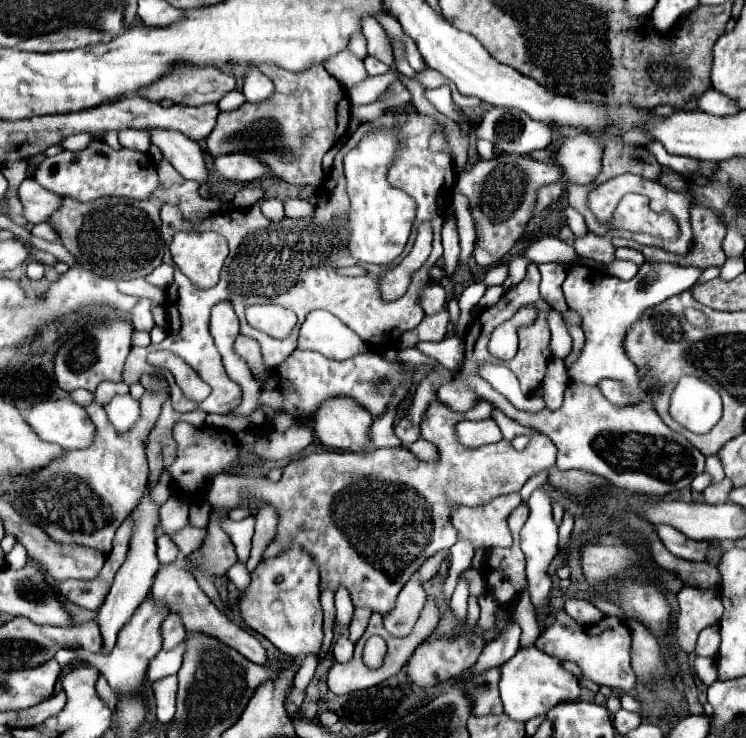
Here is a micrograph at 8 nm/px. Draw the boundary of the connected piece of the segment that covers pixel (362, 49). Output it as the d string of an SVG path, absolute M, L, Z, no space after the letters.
M357 31L355 35L351 35L351 43L347 47L351 53L355 53L359 59L367 57L367 39L363 37L361 31Z

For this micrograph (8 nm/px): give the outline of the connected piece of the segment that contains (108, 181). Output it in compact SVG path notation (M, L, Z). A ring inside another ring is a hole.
M93 139L83 151L63 151L47 157L35 171L35 181L59 197L71 197L81 203L91 203L101 197L145 199L158 186L155 161L149 153L131 149L111 149L99 139Z

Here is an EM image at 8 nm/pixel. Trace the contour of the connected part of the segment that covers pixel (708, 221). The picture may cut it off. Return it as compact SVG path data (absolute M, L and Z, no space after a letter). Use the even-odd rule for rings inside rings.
M701 203L691 205L691 229L693 229L693 245L687 255L671 255L671 253L655 253L655 247L639 247L639 243L624 238L614 238L615 248L627 247L641 251L647 261L669 261L669 263L681 263L681 265L697 265L701 269L707 269L711 265L721 267L725 263L725 253L721 247L721 241L725 237L725 223L719 221L715 211L709 207L703 207Z

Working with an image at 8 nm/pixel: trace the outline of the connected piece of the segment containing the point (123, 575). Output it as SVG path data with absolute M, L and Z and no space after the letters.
M145 495L139 503L139 507L133 511L135 517L135 531L133 531L133 539L129 545L129 553L125 563L121 565L121 569L117 571L111 591L105 599L105 603L99 609L99 617L97 623L101 627L101 635L103 635L103 653L109 653L117 641L117 633L121 631L121 627L129 621L129 617L133 615L133 611L139 607L139 603L147 597L151 585L153 585L153 577L159 569L159 561L155 555L155 525L159 521L157 515L157 507L149 501L149 495Z

